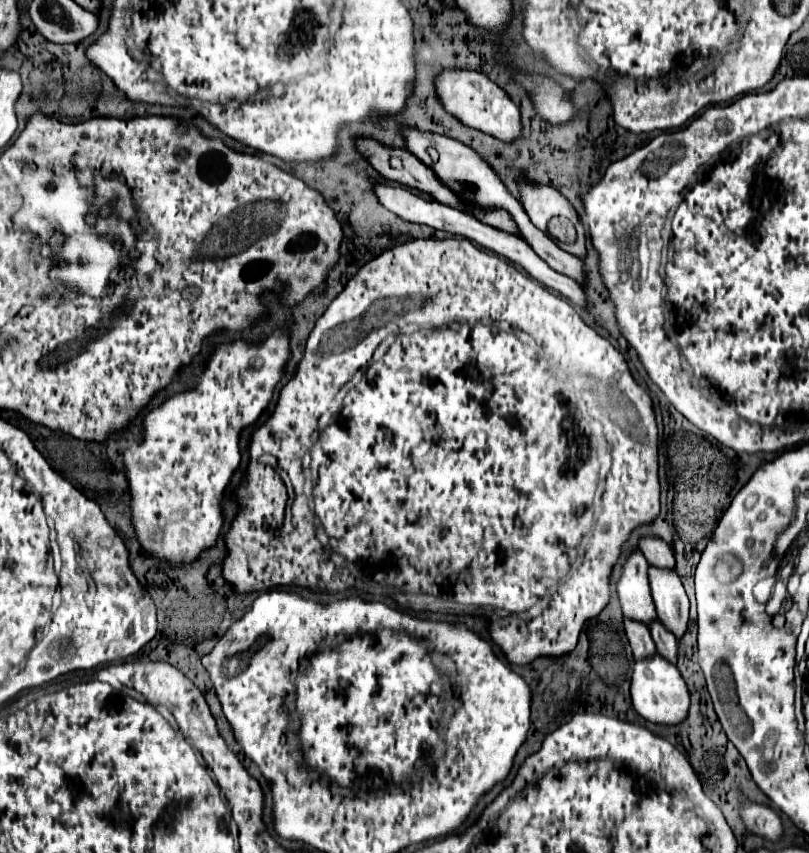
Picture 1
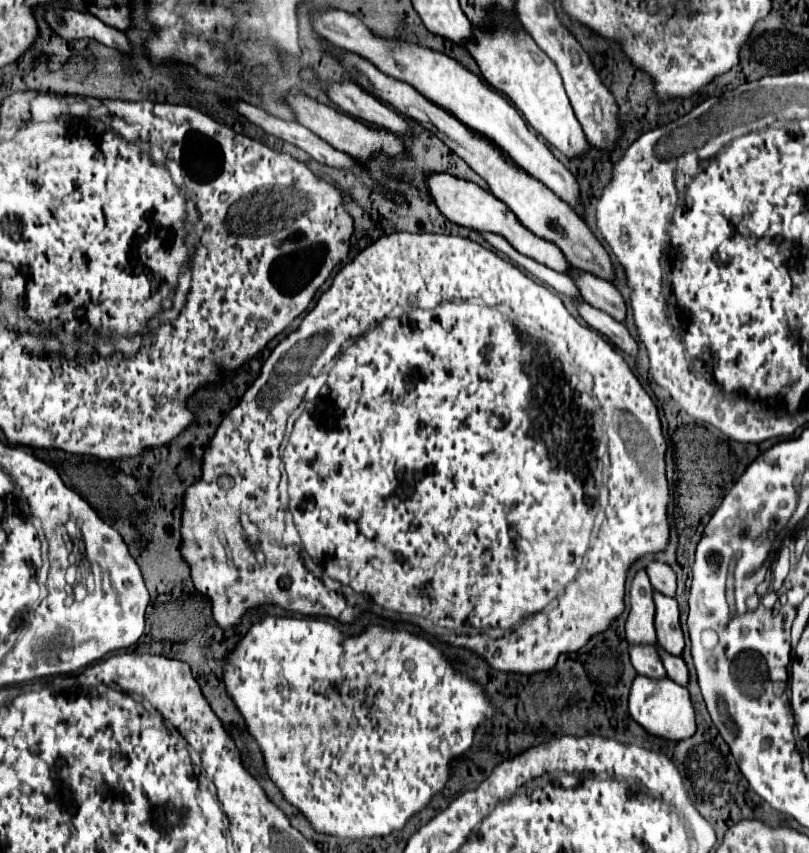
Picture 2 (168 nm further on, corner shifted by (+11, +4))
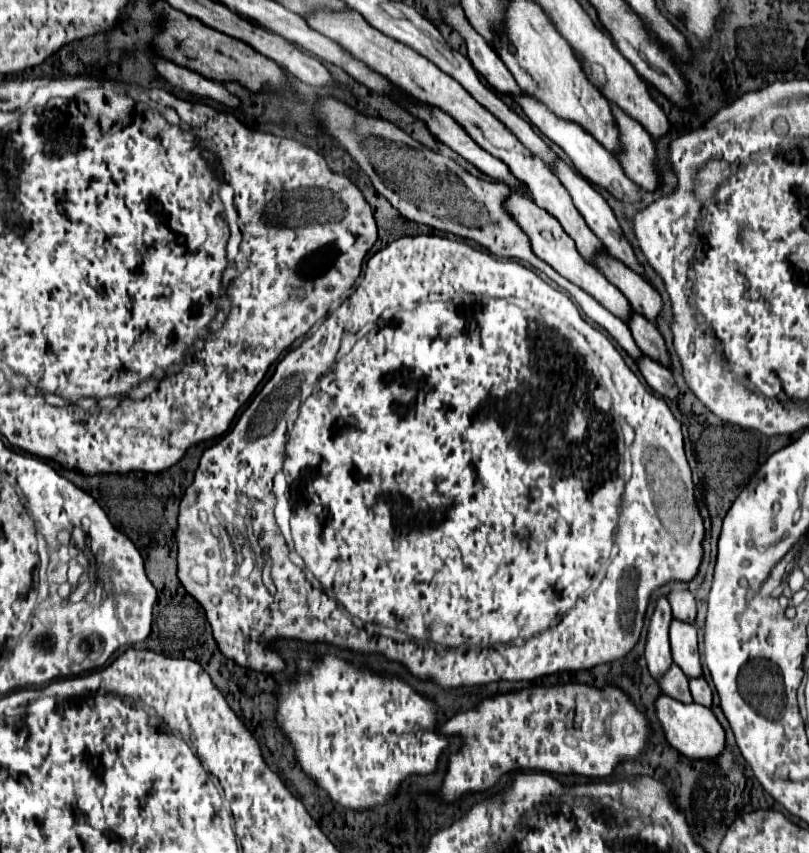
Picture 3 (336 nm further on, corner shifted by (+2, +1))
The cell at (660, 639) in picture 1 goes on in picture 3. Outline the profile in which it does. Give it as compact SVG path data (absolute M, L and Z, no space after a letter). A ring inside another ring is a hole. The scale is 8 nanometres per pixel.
M692 678L690 680L690 690L692 690L694 702L712 708L712 690L710 690L710 686L704 678Z

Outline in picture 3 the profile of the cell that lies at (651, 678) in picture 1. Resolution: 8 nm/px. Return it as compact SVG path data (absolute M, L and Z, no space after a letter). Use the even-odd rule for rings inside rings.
M666 694L656 700L656 714L666 732L666 740L688 758L718 758L726 746L726 732L710 708L700 704L682 704Z

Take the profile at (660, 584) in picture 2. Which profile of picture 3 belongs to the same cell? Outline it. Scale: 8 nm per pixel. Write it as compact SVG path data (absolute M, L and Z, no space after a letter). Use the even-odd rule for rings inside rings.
M672 590L668 600L676 620L688 622L688 624L696 622L696 600L688 590Z

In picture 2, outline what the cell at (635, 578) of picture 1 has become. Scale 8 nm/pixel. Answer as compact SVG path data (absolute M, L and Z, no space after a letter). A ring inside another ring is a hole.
M639 569L633 577L631 591L629 591L629 615L625 621L625 633L629 643L647 643L655 645L655 627L653 627L653 615L655 615L655 605L653 605L653 587L649 583L649 577L643 569Z

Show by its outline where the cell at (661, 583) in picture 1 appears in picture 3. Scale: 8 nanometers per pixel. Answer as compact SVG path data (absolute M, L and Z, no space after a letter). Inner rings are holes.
M672 620L670 644L672 644L674 664L678 664L688 678L702 676L696 628L692 624L684 624L680 620Z

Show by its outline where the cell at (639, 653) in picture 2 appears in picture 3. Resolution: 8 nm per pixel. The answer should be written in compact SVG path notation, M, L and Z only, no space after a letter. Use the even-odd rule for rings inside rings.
M672 664L672 668L660 678L660 688L670 698L676 698L680 702L694 702L690 690L688 690L688 678L676 664Z

